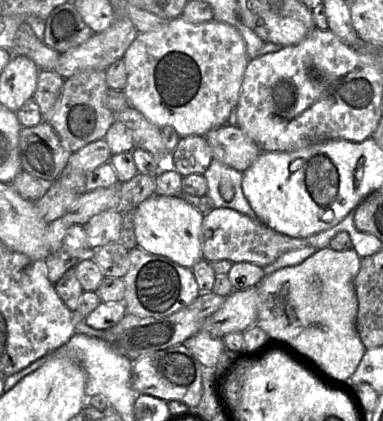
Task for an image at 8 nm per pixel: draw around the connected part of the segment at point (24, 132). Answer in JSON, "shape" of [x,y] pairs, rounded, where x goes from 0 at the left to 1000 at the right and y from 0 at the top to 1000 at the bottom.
{"shape":[[[123,287],[55,304],[50,361],[57,401],[128,435],[159,418],[188,368]]]}

